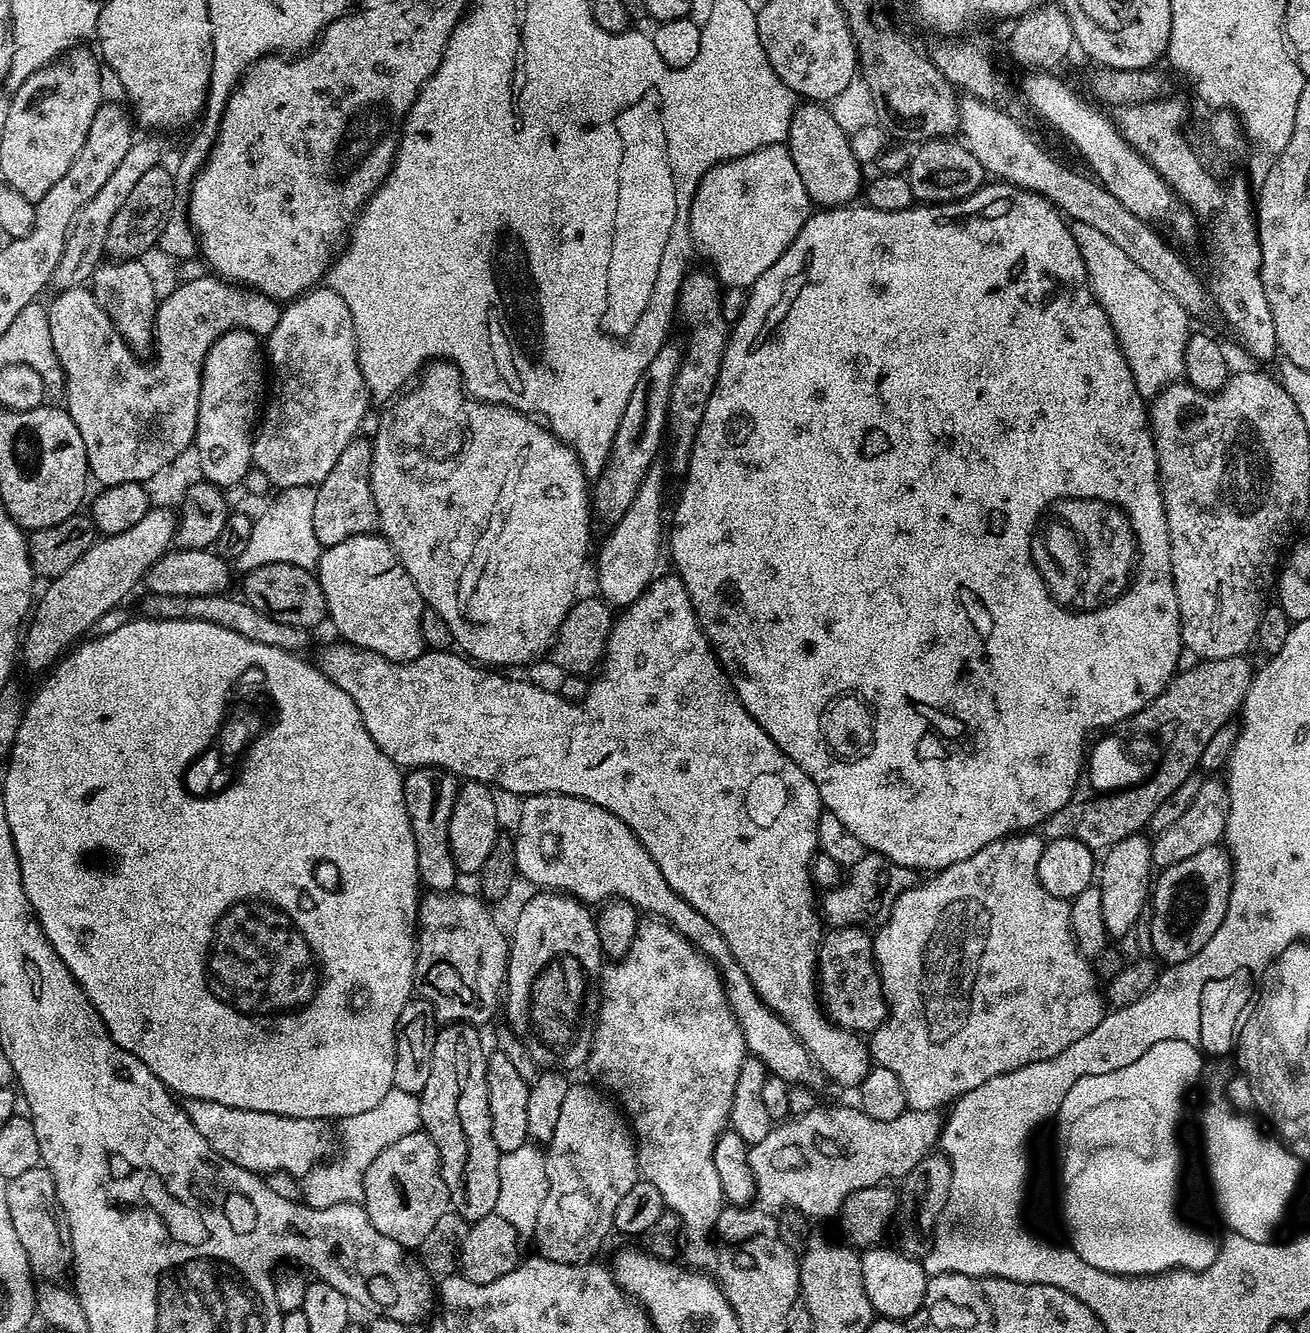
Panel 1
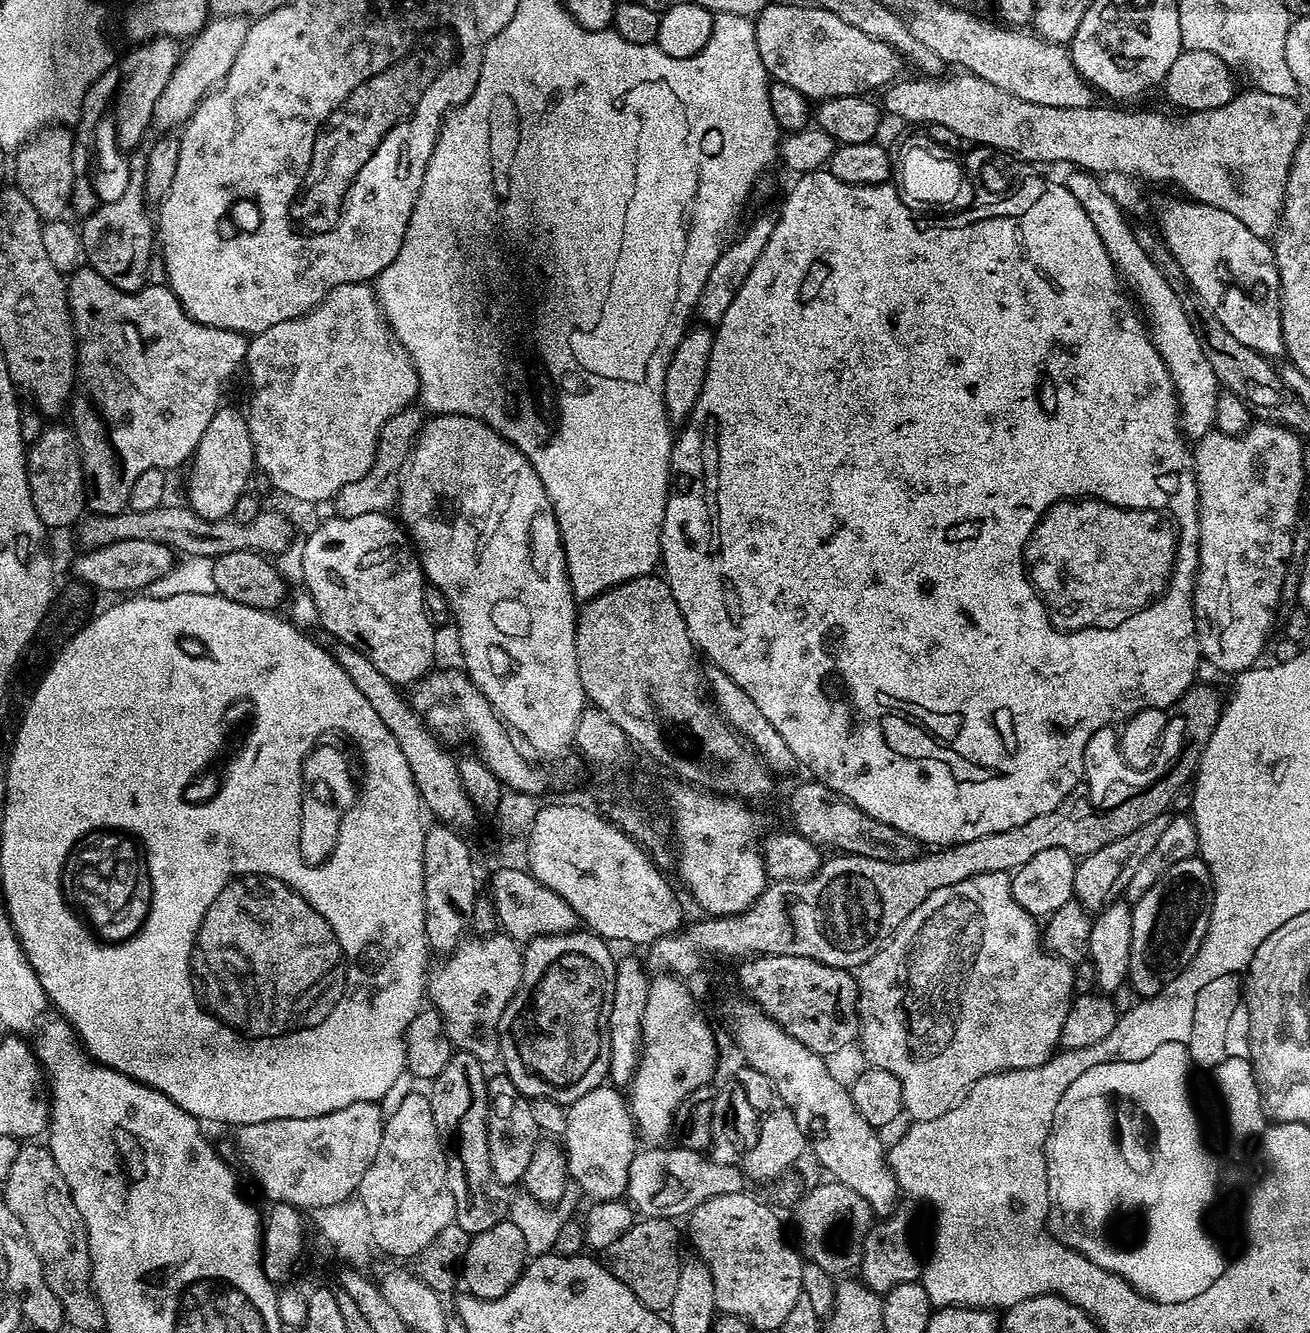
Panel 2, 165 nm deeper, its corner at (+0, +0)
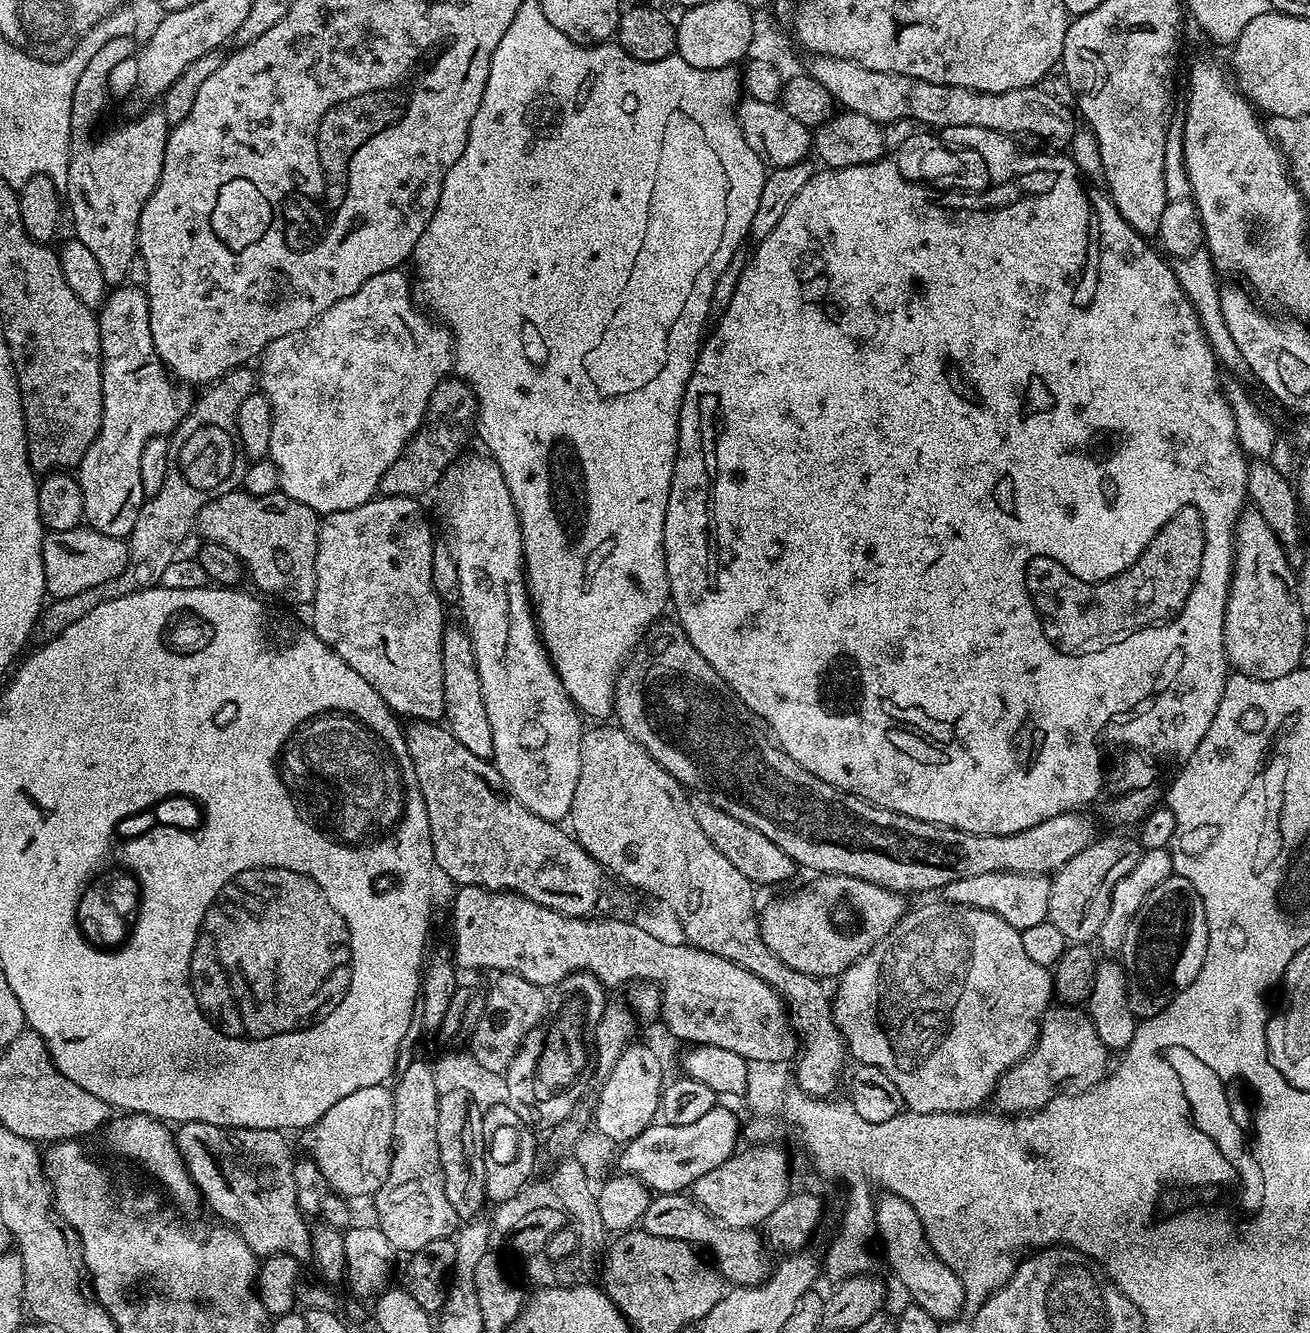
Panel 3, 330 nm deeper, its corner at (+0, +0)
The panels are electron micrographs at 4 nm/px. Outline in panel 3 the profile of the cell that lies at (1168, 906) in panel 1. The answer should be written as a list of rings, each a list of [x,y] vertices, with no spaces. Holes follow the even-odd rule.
[[[1167,876],[1142,902],[1128,923],[1118,956],[1128,981],[1128,1005],[1138,1018],[1158,1014],[1178,993],[1198,978],[1208,949],[1208,923],[1204,899],[1186,878]]]

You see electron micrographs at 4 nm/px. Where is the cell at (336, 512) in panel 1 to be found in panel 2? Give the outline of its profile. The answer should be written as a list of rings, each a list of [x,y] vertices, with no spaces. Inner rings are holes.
[[[409,406],[398,414],[394,414],[394,418],[390,418],[386,422],[386,426],[382,426],[376,439],[376,457],[370,470],[366,470],[366,474],[362,474],[362,478],[358,478],[358,482],[350,482],[350,486],[342,486],[342,490],[338,490],[338,494],[334,498],[335,515],[358,518],[362,514],[378,514],[379,512],[388,514],[397,507],[402,477],[421,423],[421,409]]]

